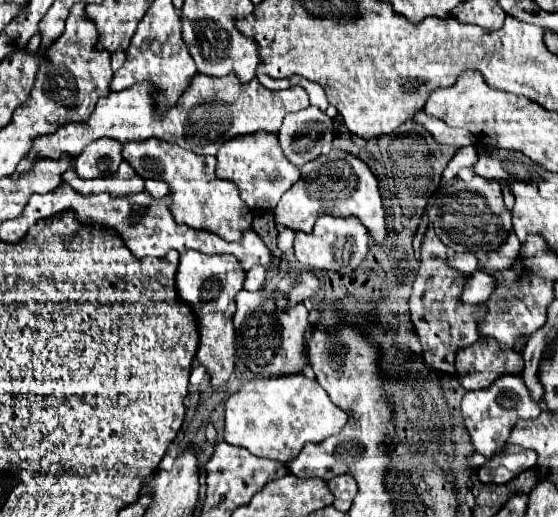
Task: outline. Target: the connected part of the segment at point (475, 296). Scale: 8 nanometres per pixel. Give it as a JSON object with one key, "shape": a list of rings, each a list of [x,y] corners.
{"shape":[[[474,272],[472,278],[466,282],[466,290],[462,292],[462,302],[480,304],[490,298],[494,288],[496,288],[496,278],[484,272]]]}

